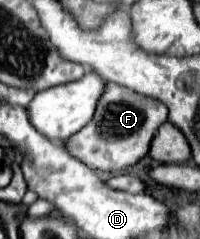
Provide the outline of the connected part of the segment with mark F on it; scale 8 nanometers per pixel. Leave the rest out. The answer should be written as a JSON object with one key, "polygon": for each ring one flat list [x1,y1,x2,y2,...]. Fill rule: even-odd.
{"polygon":[[106,82,106,92,102,94,102,100,98,100,98,108,90,124,86,124,82,130,70,136,64,148,74,158,82,160,86,166,94,170,120,172,134,166,138,160,142,160,148,154,152,138,156,130,166,122,166,118,168,118,168,108,158,100,140,96,114,82]]}

